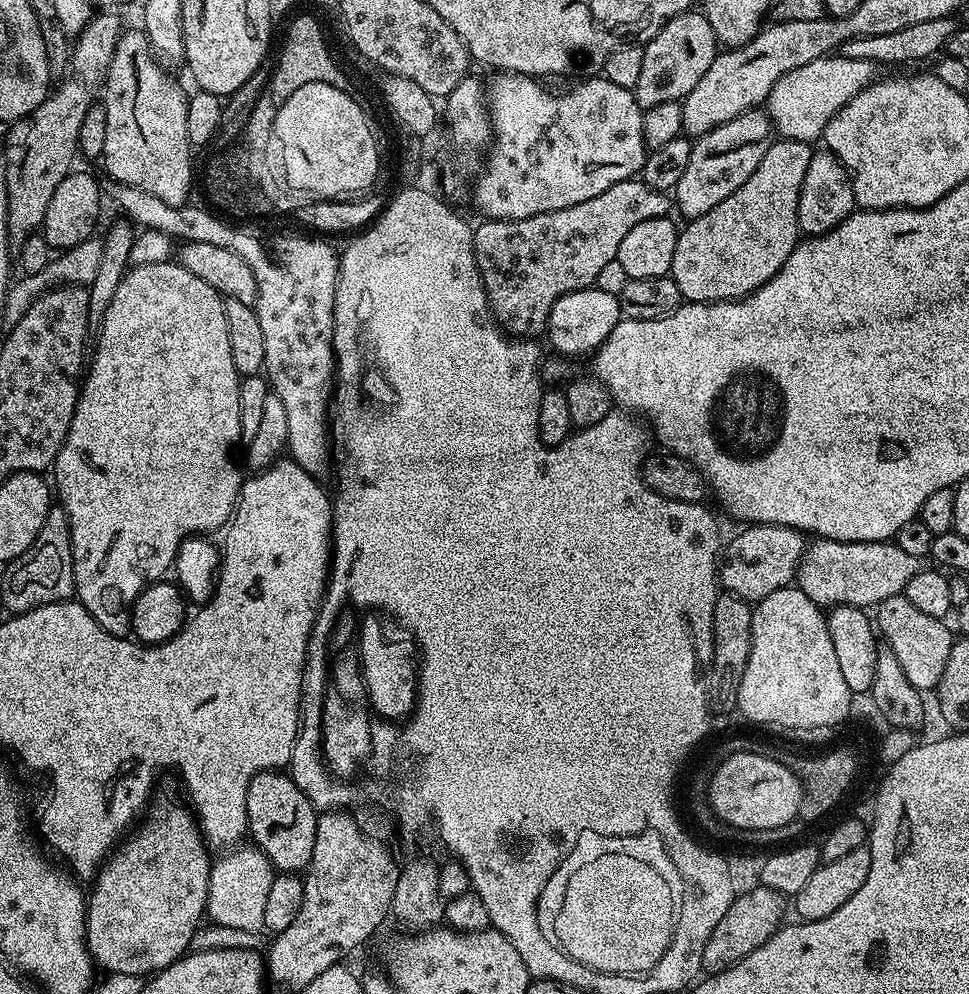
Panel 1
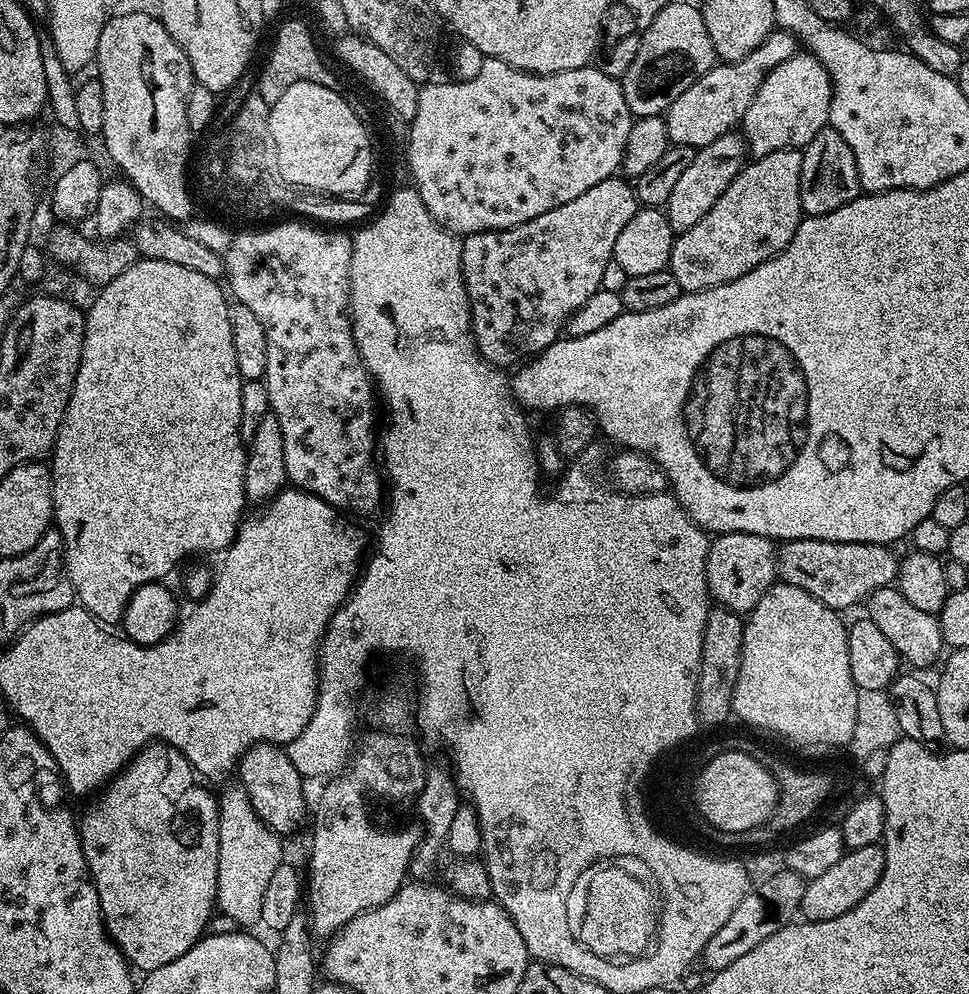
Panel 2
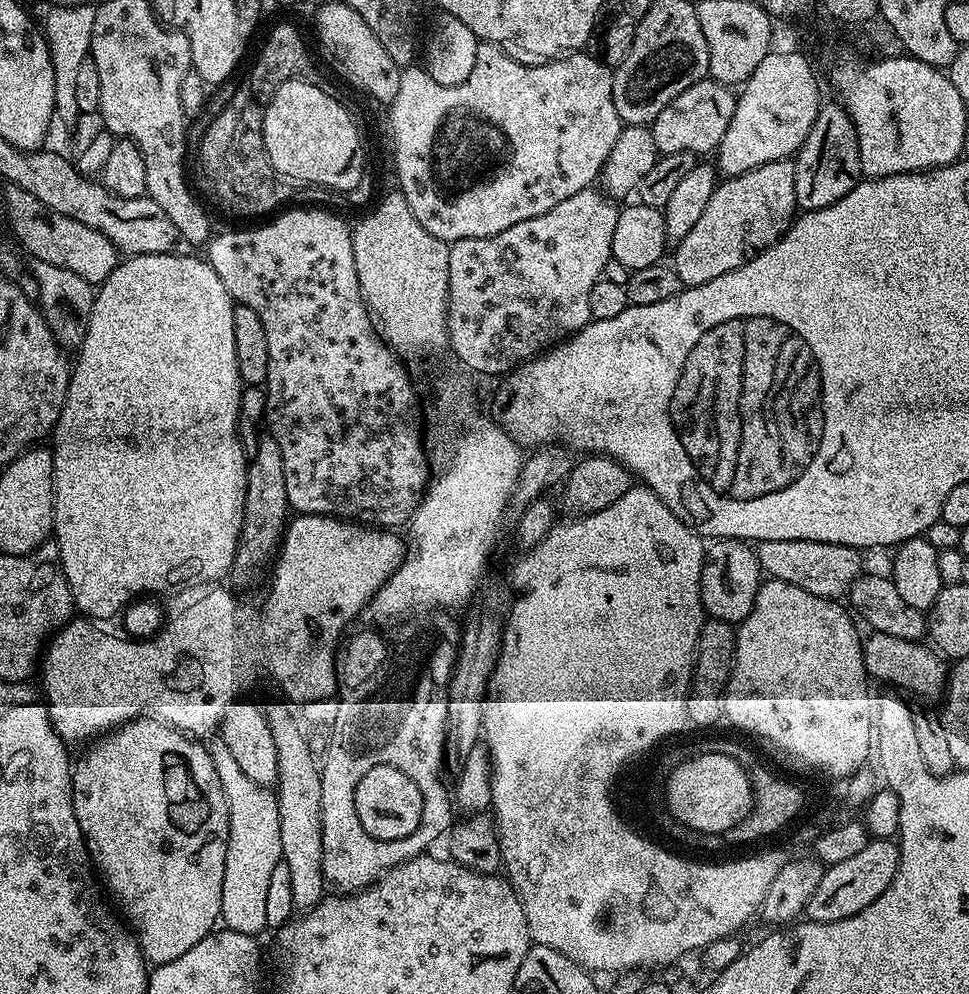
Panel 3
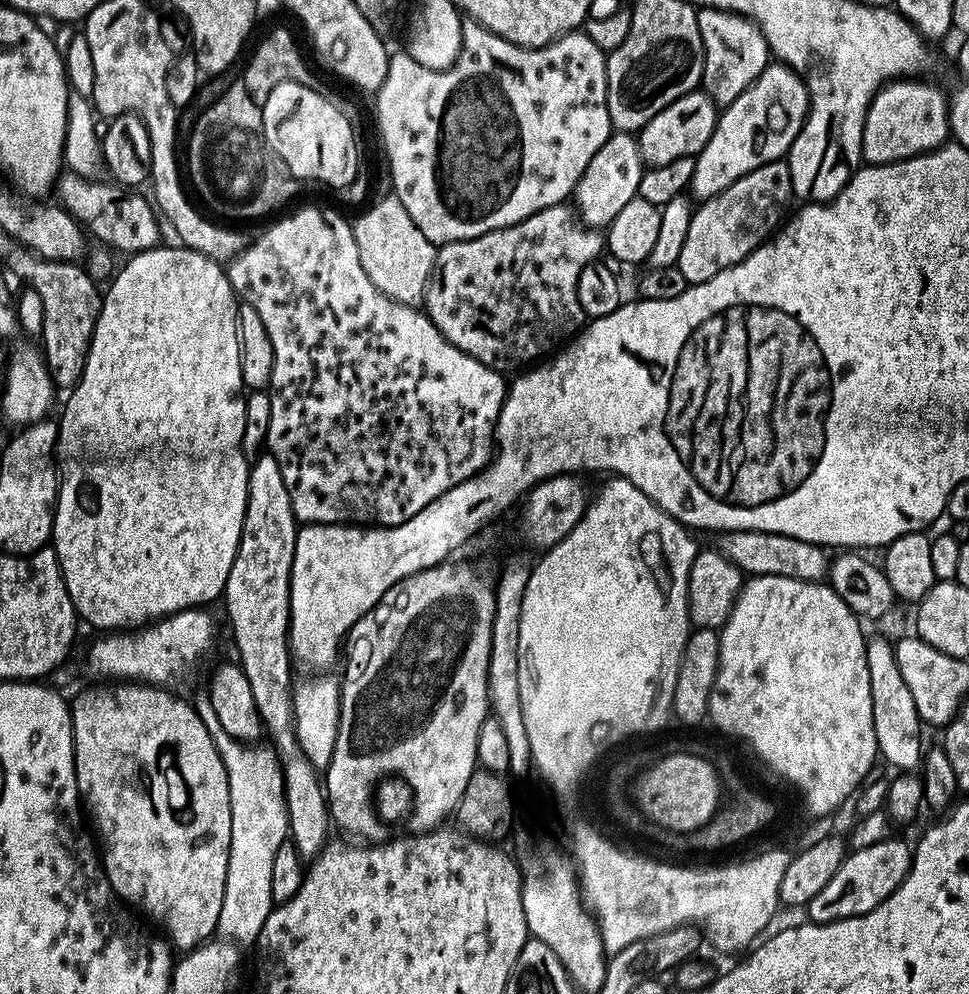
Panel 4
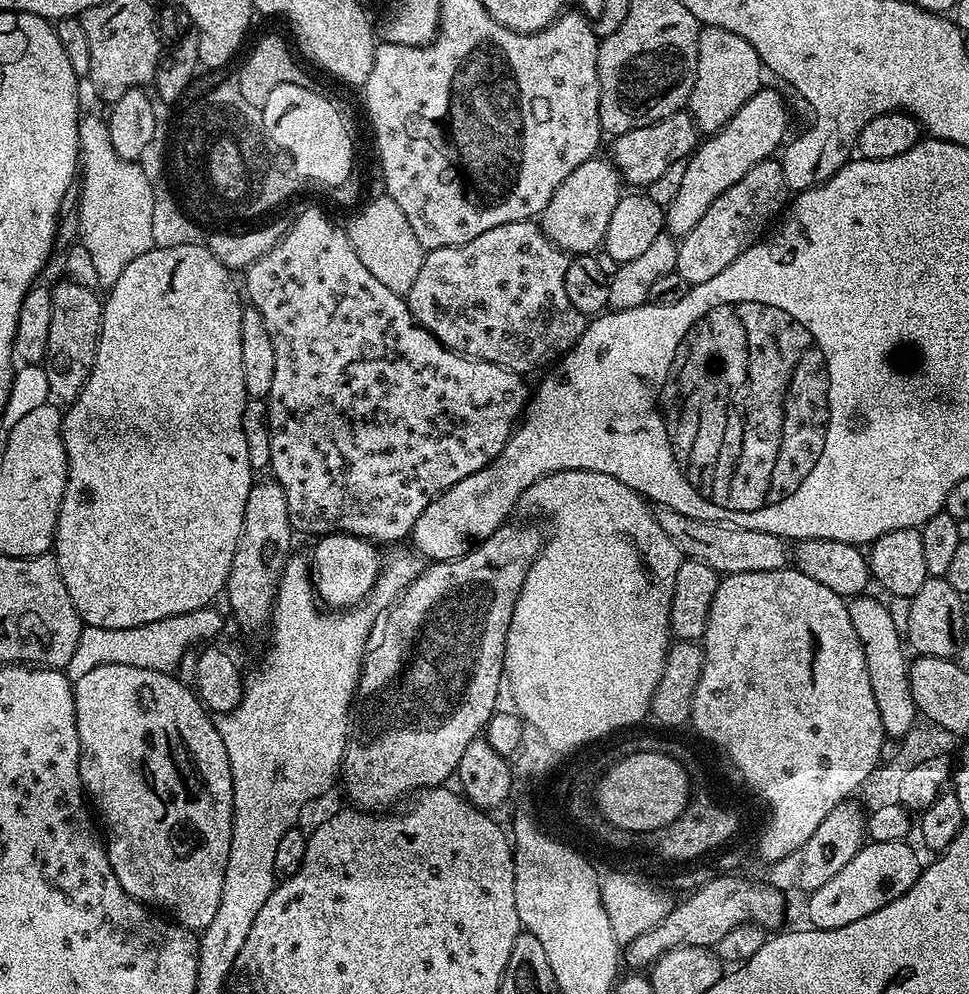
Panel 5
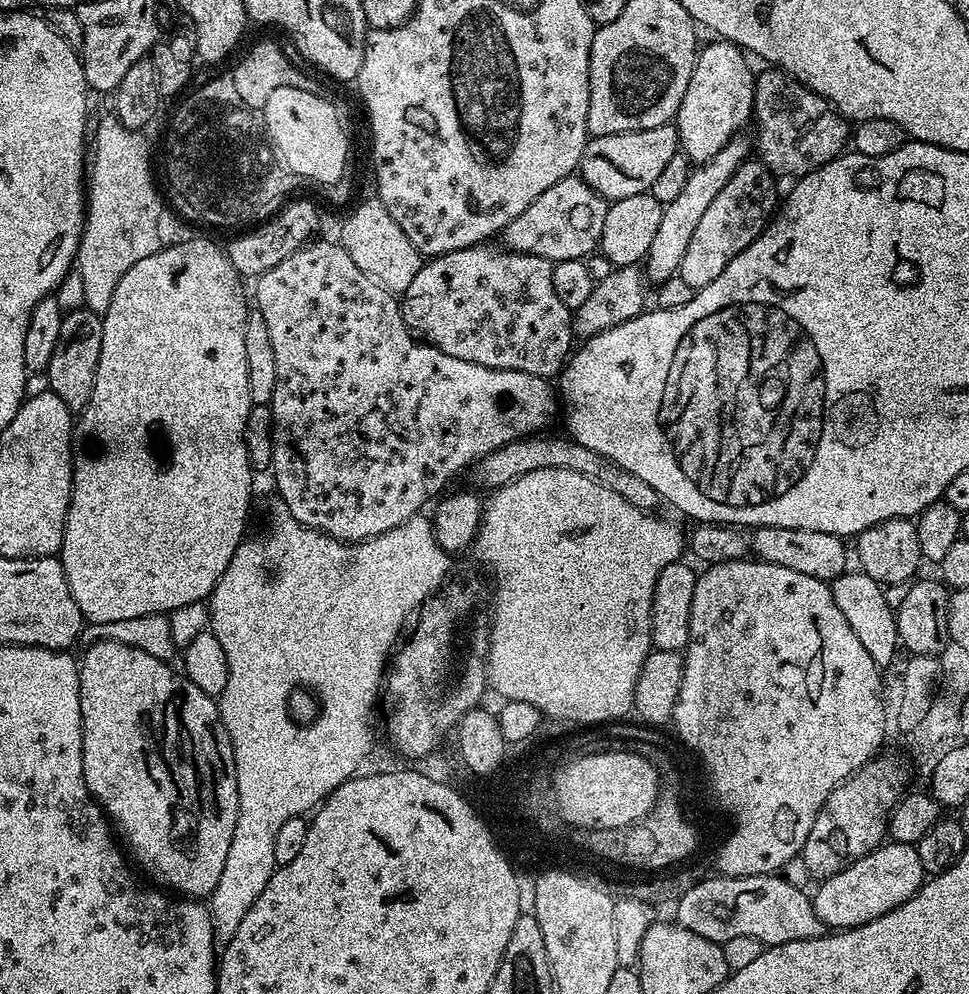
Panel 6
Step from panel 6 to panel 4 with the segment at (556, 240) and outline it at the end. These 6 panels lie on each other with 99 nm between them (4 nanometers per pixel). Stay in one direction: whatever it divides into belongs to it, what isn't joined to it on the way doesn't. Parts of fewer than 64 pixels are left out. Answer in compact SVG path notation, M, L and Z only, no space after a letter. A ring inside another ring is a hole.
M613 131L612 137L606 141L602 150L590 158L590 166L582 174L576 184L574 193L575 211L589 228L607 229L626 202L637 199L642 174L646 165L640 153L640 141L633 133Z

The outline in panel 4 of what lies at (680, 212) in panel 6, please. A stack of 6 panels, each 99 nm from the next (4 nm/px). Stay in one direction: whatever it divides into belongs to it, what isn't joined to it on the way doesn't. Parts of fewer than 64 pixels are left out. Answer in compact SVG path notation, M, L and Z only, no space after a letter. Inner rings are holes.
M769 63L768 67L765 68L764 73L759 76L759 78L754 81L754 83L747 88L747 90L745 90L742 94L738 94L738 98L734 98L734 102L727 104L723 111L717 115L716 129L714 130L714 134L710 134L710 142L706 142L705 148L695 155L696 165L694 166L694 178L692 179L690 185L691 195L693 197L696 195L698 198L697 201L700 202L709 200L710 198L714 198L716 195L718 195L722 190L729 188L729 186L734 182L738 182L738 178L742 178L746 174L750 174L750 170L758 170L758 166L769 164L775 160L784 160L788 155L790 146L794 142L794 138L798 138L800 129L804 127L804 120L808 116L809 107L808 91L806 90L803 80L800 79L799 74L792 68L788 68L782 63Z

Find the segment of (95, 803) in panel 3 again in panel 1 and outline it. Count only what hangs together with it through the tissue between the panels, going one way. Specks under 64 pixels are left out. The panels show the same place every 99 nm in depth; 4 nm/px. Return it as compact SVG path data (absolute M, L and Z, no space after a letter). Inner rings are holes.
M160 800L154 804L100 865L91 881L92 892L90 888L86 900L88 949L95 967L105 968L105 973L114 976L126 974L148 978L169 968L191 949L194 930L200 927L206 916L208 879L212 873L213 861L208 860L210 849L204 843L198 821L183 803L180 805L176 800Z

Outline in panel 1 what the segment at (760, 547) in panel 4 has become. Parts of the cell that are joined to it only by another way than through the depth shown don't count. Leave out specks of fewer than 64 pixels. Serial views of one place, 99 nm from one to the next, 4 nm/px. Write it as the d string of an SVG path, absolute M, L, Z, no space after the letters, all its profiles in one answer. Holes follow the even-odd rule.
M820 538L812 543L805 547L804 557L796 567L794 584L803 590L806 598L821 606L845 604L865 610L871 609L886 598L901 595L906 582L910 582L914 574L926 567L924 560L906 554L894 542L875 540L863 544Z

